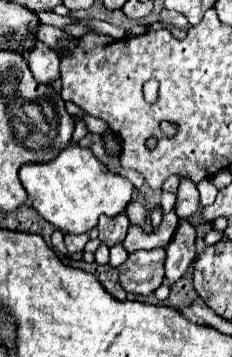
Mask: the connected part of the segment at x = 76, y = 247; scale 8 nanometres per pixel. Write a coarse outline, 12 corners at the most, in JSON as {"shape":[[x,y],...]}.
{"shape":[[65,235],[69,253],[83,251],[89,235]]}

